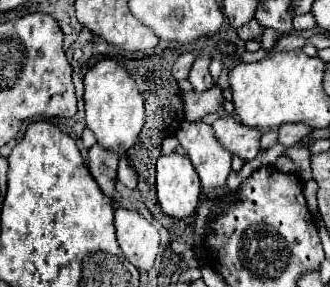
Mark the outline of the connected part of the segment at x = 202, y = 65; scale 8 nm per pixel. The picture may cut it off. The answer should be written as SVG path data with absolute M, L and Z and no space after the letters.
M198 56L196 62L192 64L192 70L190 70L188 80L192 82L192 86L194 86L196 92L202 92L202 90L210 90L212 88L212 76L208 72L208 64L210 64L210 58L208 56Z

